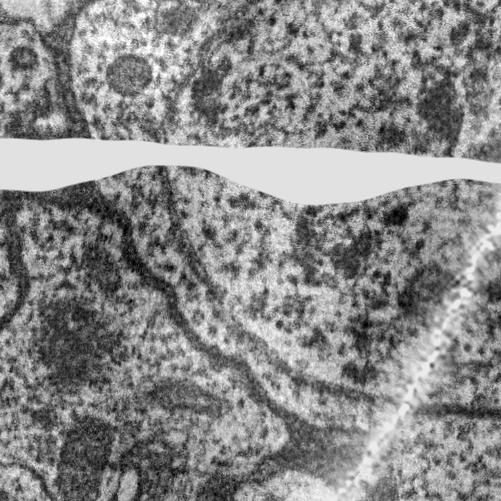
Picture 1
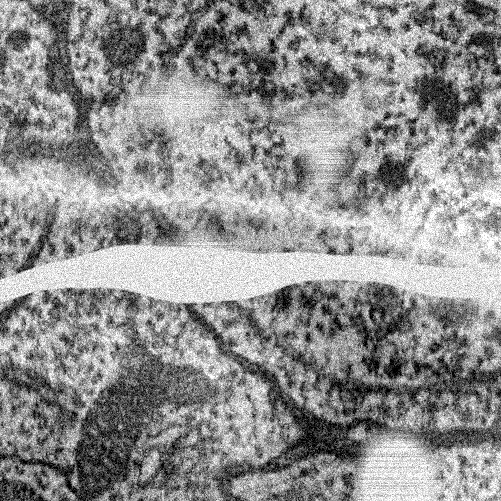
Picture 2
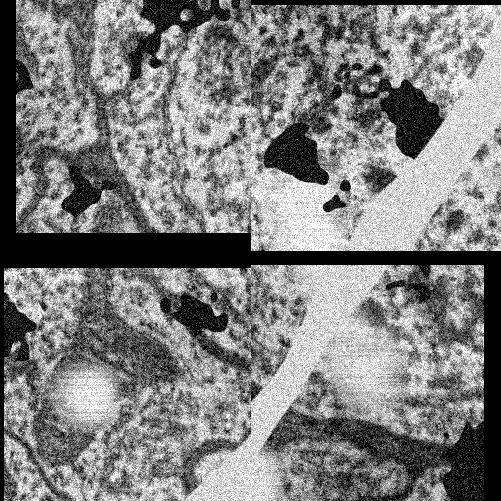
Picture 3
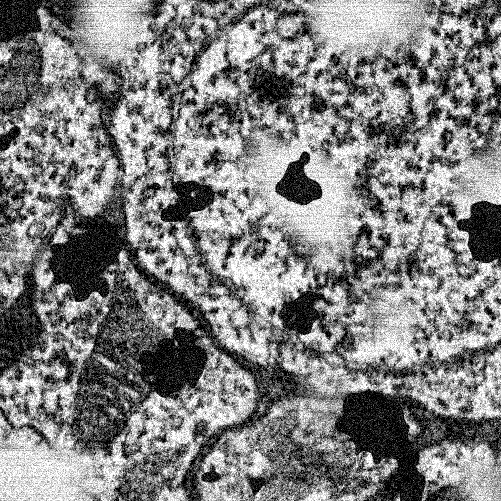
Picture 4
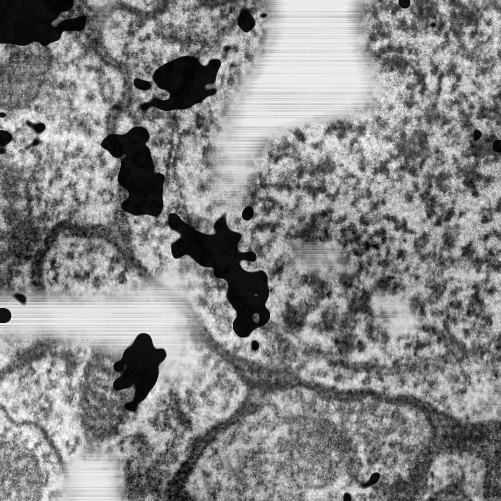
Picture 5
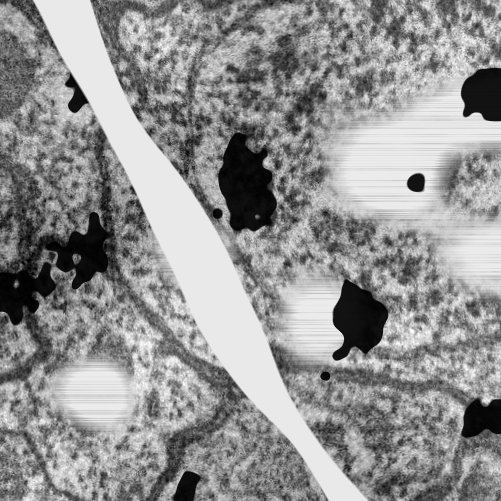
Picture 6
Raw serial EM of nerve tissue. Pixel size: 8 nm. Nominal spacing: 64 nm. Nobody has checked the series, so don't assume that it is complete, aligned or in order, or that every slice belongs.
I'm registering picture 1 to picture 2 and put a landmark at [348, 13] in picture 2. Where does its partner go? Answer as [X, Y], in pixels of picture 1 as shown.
[352, 19]

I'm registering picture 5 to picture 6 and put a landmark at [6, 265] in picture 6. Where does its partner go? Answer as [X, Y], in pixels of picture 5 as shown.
[21, 256]

